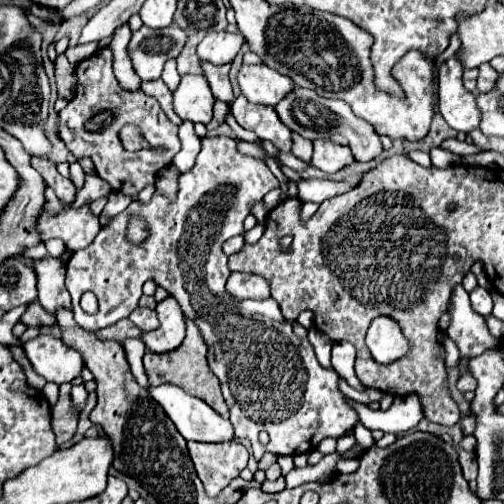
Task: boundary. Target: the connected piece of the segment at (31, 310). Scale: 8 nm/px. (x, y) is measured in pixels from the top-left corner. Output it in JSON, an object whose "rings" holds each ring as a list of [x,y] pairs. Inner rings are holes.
{"rings":[[[36,301],[28,305],[28,309],[24,311],[22,315],[22,323],[26,327],[42,327],[42,325],[54,325],[56,323],[56,317],[46,313],[44,307],[40,307]]]}

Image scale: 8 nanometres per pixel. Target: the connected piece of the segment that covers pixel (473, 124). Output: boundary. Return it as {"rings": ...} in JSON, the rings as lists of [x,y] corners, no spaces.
{"rings":[[[456,57],[446,59],[438,69],[438,107],[444,121],[462,133],[470,133],[480,125],[480,109],[476,95],[462,85],[464,67]]]}

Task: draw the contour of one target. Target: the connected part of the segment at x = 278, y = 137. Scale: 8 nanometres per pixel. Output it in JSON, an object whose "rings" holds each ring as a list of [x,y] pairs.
{"rings":[[[238,97],[232,103],[232,115],[240,127],[254,131],[260,139],[268,139],[280,151],[292,149],[292,131],[278,119],[274,107],[268,105],[252,105],[246,97]]]}

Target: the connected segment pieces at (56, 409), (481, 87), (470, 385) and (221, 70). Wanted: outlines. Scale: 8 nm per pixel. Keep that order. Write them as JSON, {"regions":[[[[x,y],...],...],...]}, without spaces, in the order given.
{"regions":[[[[70,383],[60,385],[60,399],[52,407],[52,431],[56,435],[56,445],[62,445],[64,441],[72,439],[76,433],[76,423],[78,415],[72,411],[72,401],[70,401]]],[[[486,63],[480,65],[480,77],[478,77],[478,93],[486,93],[494,89],[494,83],[498,81],[498,73]]],[[[460,359],[460,365],[458,365],[458,369],[460,369],[460,379],[458,379],[456,387],[458,387],[462,393],[466,393],[466,391],[474,391],[474,389],[476,389],[476,379],[474,379],[472,375],[468,375],[466,369],[464,369],[466,363],[468,363],[468,359]]],[[[200,61],[200,67],[202,67],[202,73],[206,77],[206,81],[210,81],[210,89],[212,89],[212,95],[224,103],[232,101],[232,85],[230,85],[230,79],[228,79],[228,73],[230,73],[230,63],[228,65],[212,65],[212,63],[206,63],[206,61]]]]}

